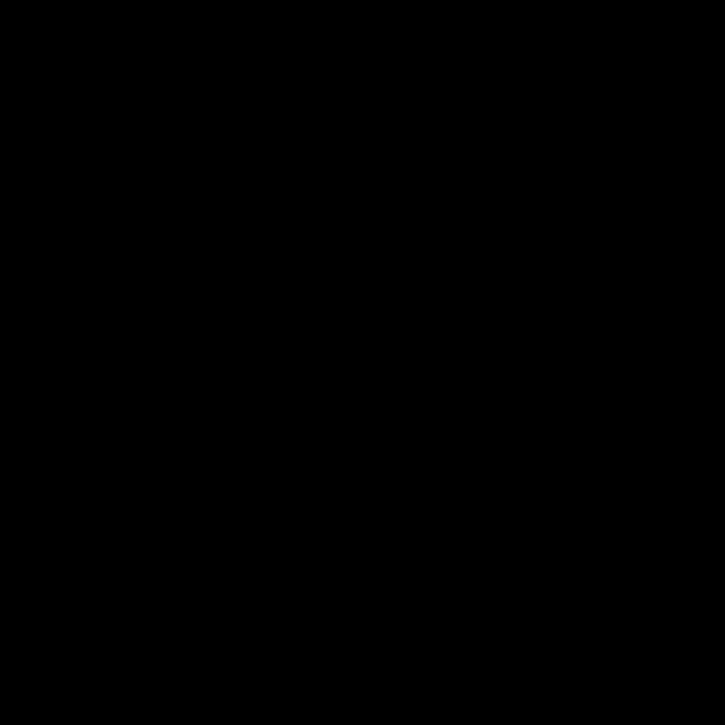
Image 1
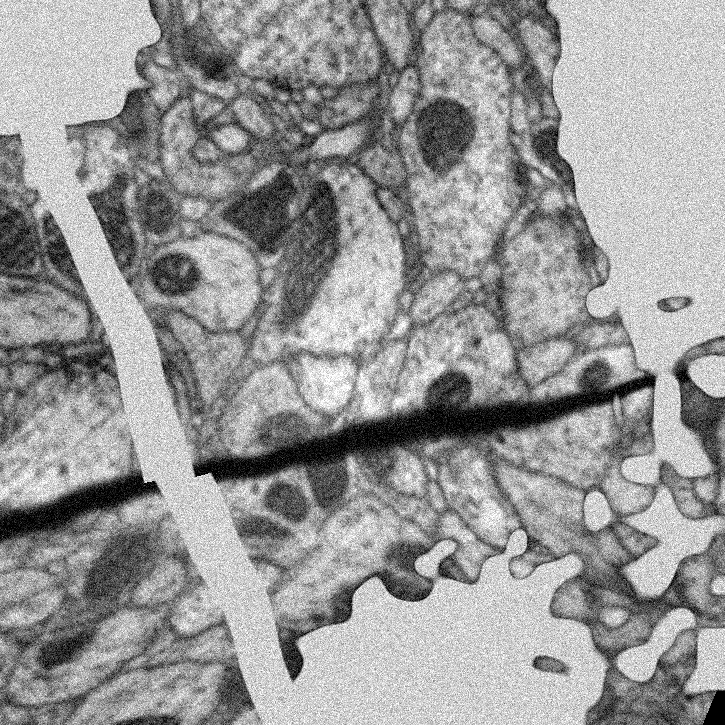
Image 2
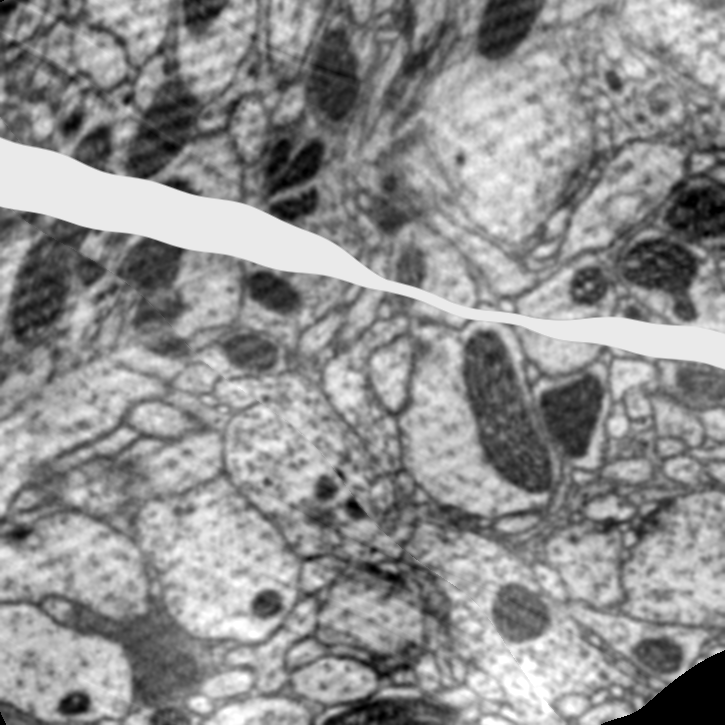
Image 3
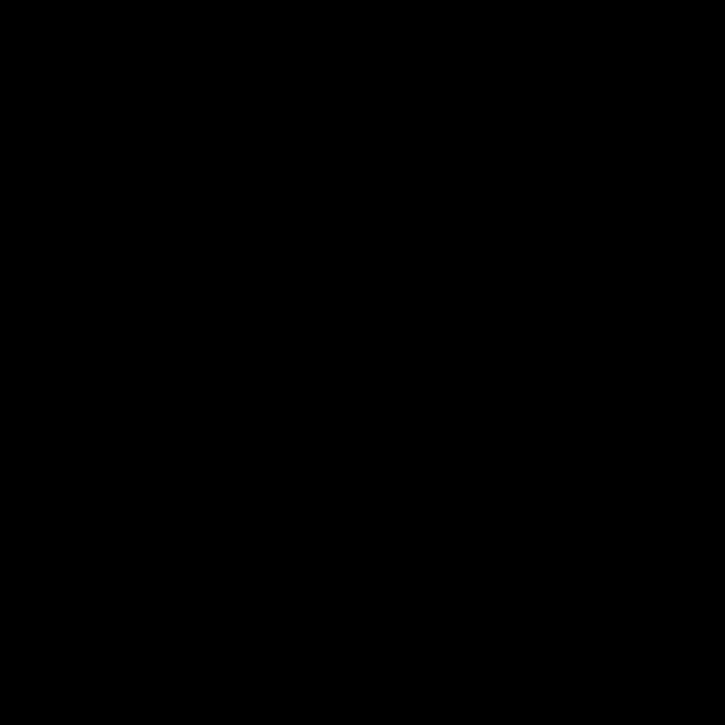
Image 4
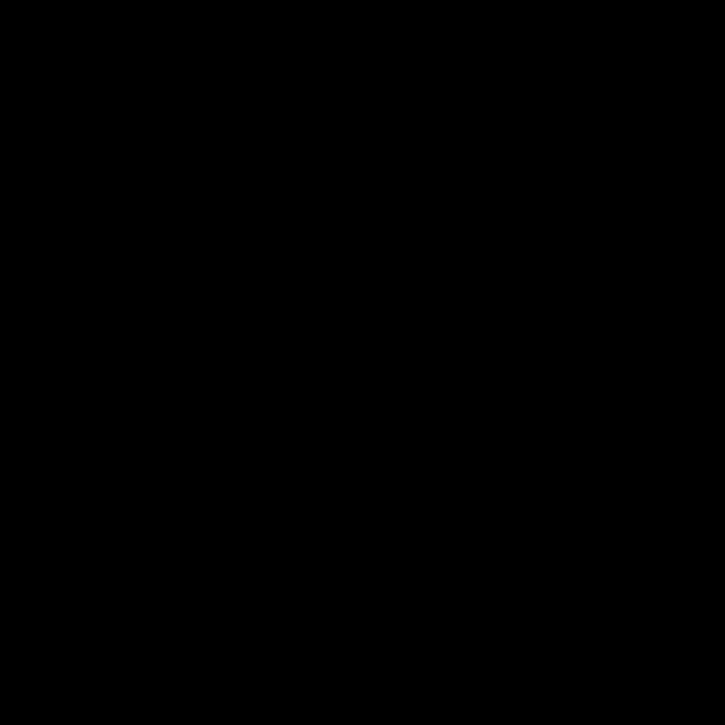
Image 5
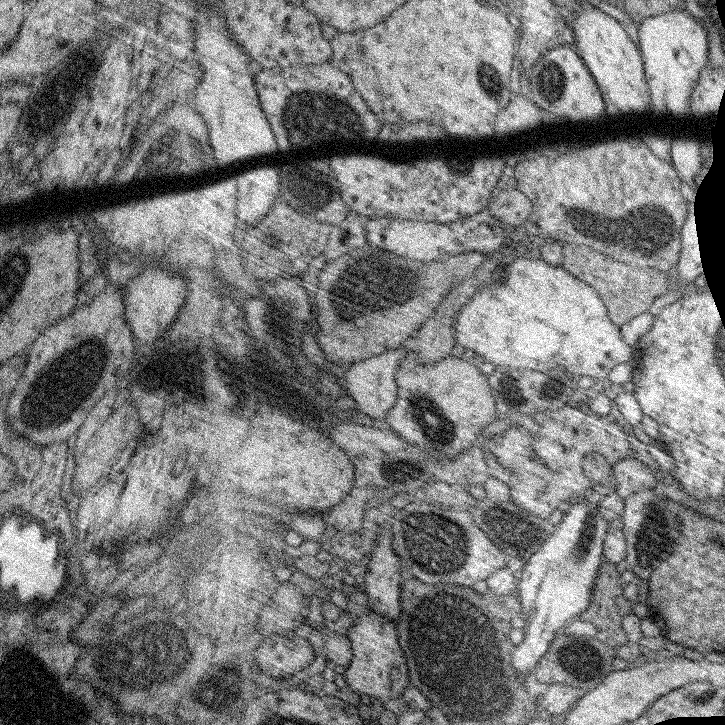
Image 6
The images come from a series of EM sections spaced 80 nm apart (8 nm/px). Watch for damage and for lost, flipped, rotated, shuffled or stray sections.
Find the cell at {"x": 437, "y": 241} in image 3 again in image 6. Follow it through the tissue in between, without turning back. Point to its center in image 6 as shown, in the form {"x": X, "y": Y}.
{"x": 367, "y": 304}

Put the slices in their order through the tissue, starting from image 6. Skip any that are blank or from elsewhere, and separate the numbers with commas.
6, 2, 3

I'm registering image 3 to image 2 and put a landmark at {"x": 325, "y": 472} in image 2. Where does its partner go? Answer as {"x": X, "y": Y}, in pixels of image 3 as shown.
{"x": 279, "y": 301}

